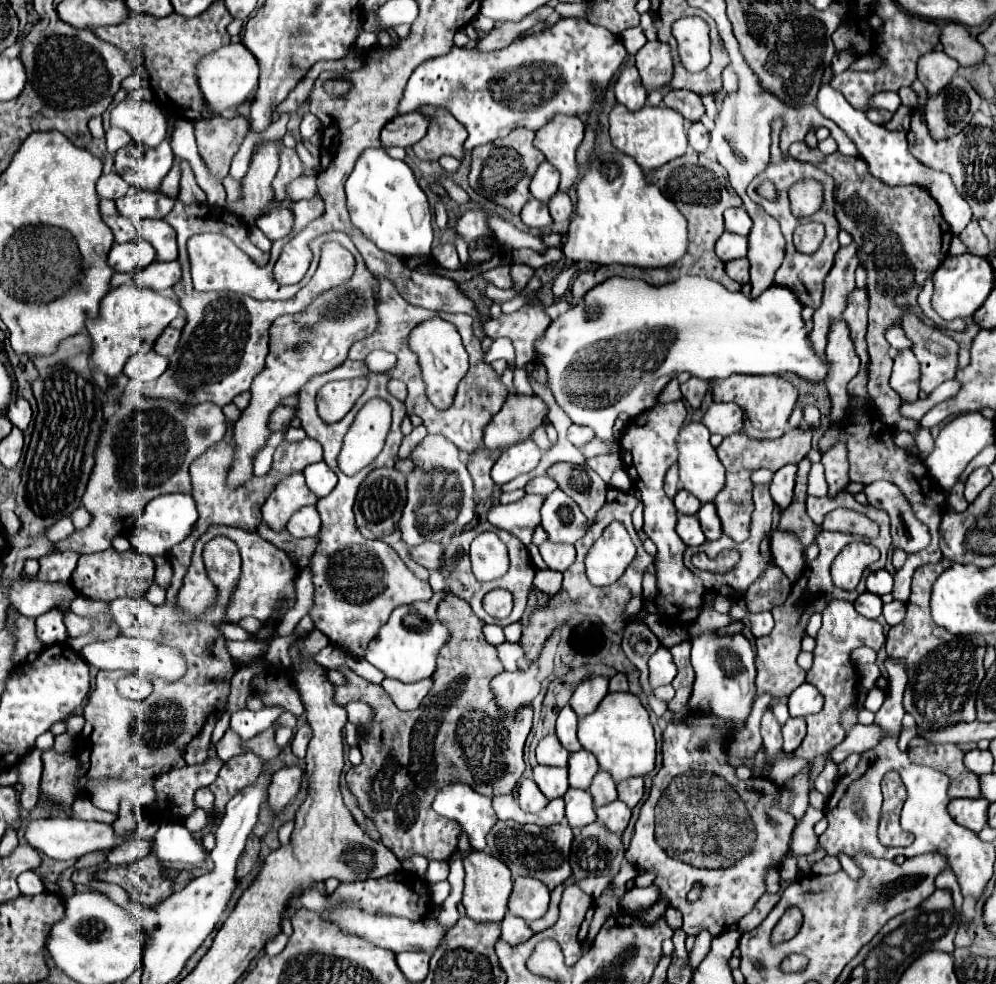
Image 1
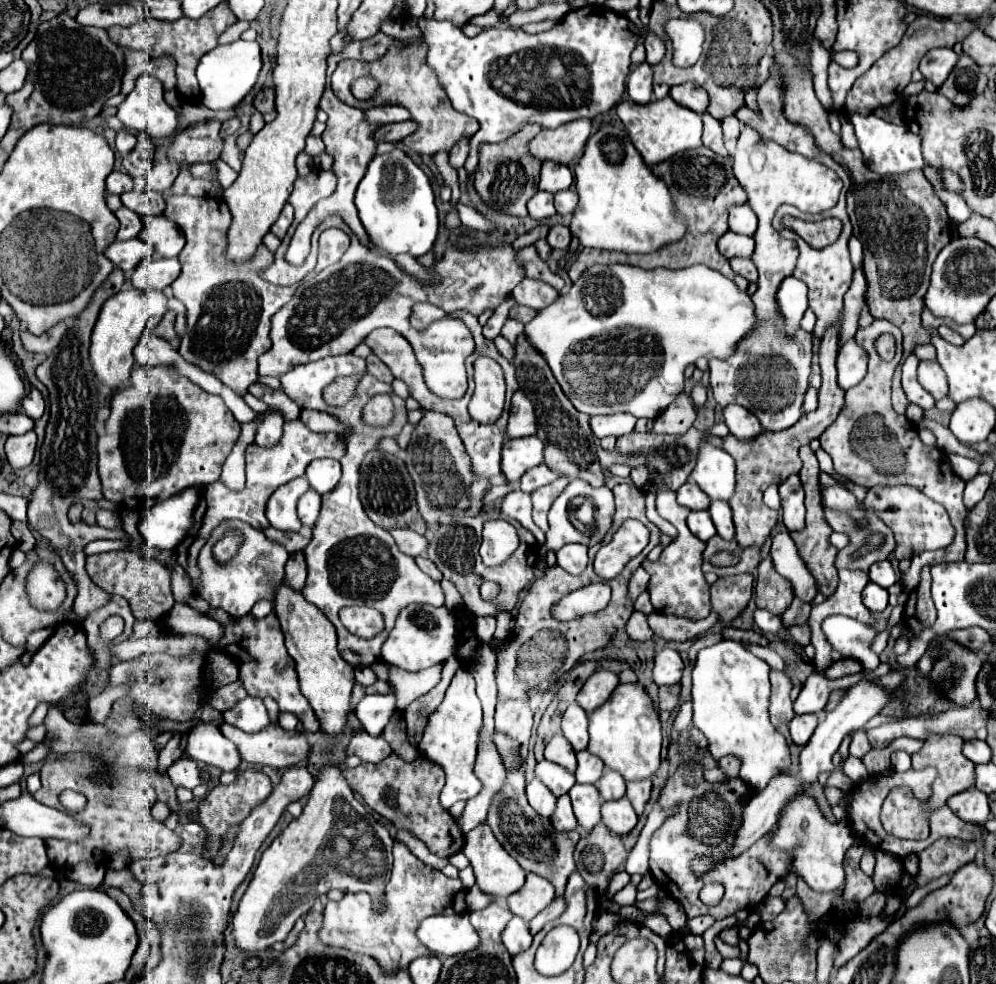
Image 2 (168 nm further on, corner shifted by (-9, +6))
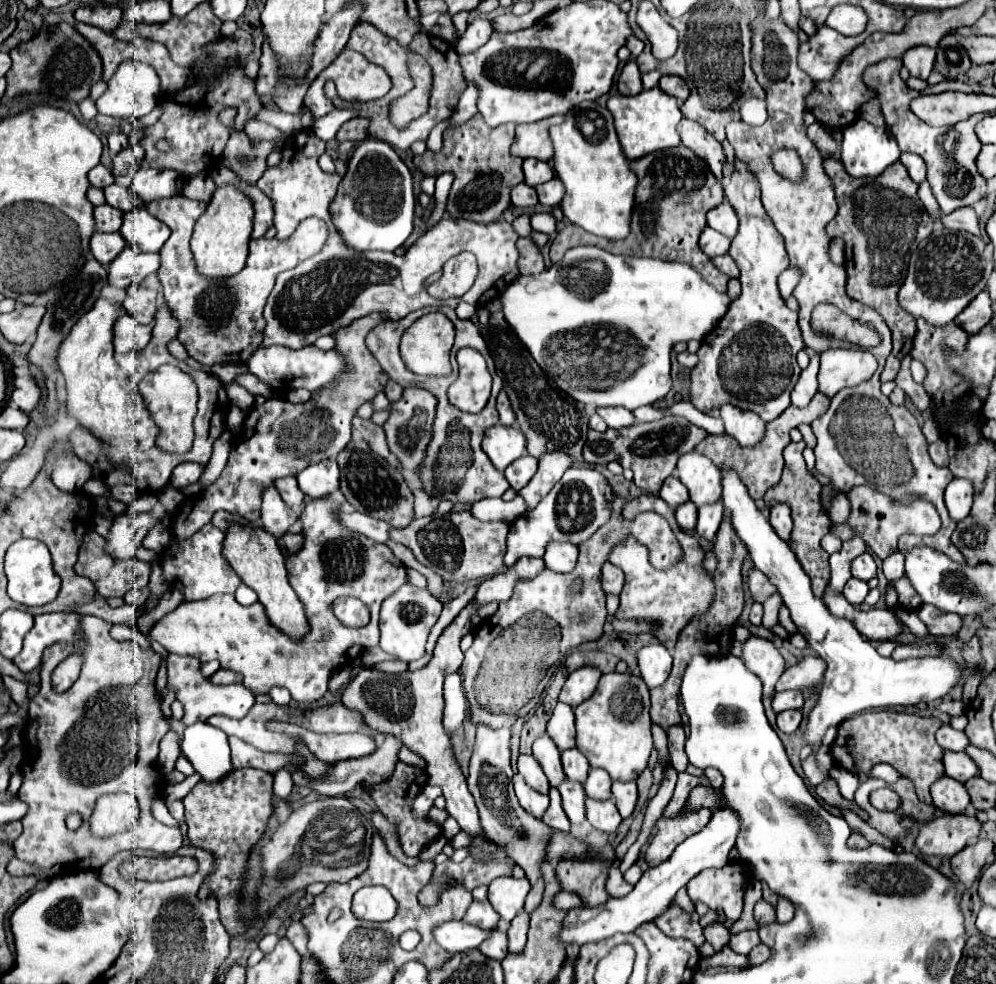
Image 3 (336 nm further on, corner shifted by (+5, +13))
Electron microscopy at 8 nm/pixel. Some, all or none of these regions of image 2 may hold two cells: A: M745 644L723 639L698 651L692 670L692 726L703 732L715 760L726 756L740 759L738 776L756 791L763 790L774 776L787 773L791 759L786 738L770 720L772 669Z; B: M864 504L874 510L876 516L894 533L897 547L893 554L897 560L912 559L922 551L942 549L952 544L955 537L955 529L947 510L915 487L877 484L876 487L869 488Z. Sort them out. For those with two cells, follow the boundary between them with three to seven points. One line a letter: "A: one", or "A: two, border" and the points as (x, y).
A: one
B: one

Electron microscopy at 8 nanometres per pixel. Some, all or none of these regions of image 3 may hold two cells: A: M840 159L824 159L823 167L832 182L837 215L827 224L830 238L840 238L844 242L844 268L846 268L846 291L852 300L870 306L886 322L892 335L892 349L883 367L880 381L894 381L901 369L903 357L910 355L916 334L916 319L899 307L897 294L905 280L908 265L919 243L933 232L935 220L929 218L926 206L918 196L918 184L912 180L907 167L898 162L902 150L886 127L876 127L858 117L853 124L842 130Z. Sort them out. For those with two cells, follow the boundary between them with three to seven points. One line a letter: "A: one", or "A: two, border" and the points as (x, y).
A: two, border (839, 159), (844, 169), (853, 177), (876, 175), (885, 167), (897, 161)

